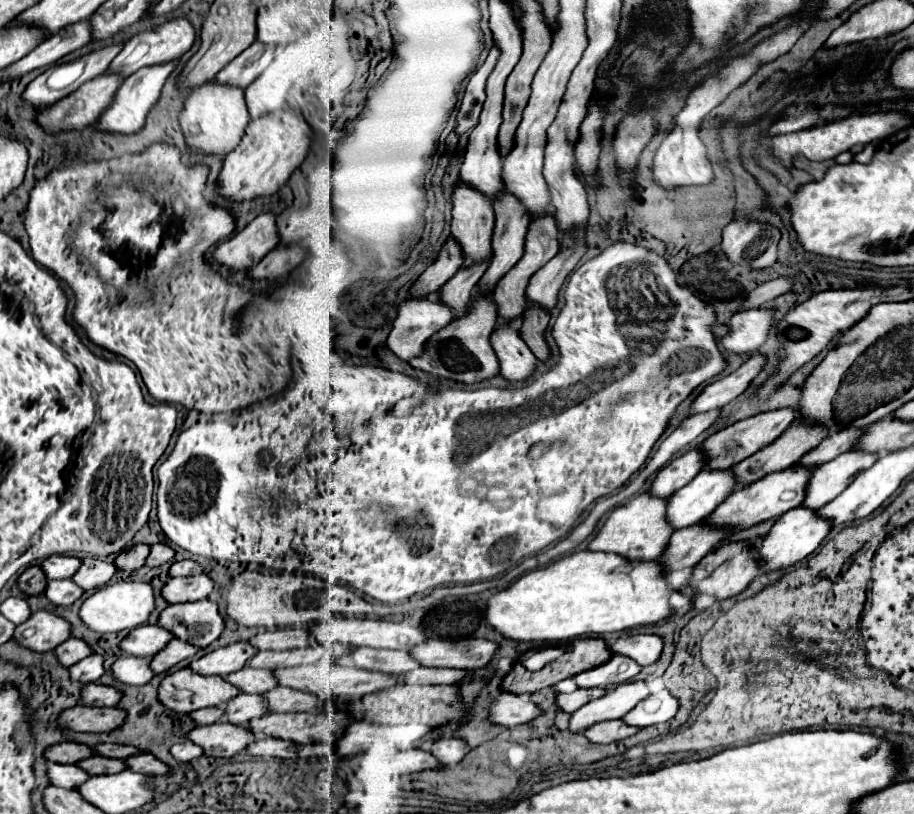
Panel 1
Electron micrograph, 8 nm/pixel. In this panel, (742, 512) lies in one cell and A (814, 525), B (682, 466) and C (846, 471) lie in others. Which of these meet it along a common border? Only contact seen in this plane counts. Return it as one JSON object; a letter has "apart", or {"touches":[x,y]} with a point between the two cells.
{"A":{"touches":[789,509]},"B":"apart","C":{"touches":[807,486]}}

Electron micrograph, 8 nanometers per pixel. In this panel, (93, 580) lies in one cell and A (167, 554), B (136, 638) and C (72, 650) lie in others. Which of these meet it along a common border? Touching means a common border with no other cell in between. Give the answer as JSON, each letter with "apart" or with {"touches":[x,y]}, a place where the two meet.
{"A":"apart","B":"apart","C":"apart"}

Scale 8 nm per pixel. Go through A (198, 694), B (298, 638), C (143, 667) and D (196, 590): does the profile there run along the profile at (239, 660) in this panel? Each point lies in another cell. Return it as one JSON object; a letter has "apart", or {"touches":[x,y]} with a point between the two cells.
{"A":{"touches":[205,674]},"B":{"touches":[253,645]},"C":"apart","D":"apart"}

